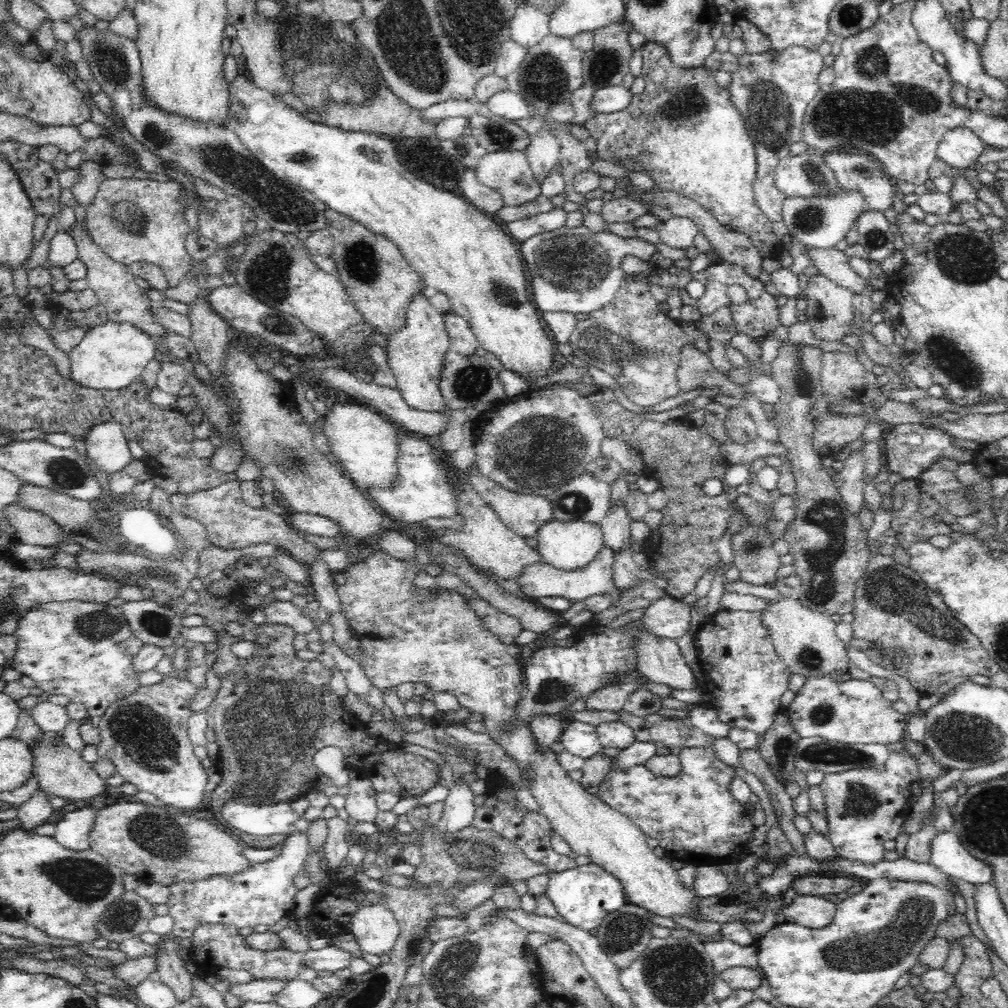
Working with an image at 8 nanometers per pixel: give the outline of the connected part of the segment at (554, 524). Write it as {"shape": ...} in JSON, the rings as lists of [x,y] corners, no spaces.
{"shape":[[[552,519],[540,526],[536,534],[536,549],[543,562],[560,570],[580,570],[596,558],[605,545],[600,524],[584,521],[562,521]]]}

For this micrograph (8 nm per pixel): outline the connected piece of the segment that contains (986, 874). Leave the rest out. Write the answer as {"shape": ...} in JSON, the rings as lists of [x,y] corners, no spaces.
{"shape":[[[953,830],[938,832],[932,838],[931,858],[929,862],[940,868],[944,874],[960,878],[964,882],[993,884],[992,867],[977,859],[962,845],[959,836]]]}

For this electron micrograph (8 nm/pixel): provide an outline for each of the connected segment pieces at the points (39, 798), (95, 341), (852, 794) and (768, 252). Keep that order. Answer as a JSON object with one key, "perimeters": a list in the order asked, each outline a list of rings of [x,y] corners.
{"perimeters":[[[[41,788],[34,790],[32,796],[16,809],[21,829],[28,832],[33,832],[36,826],[44,824],[54,812],[48,797],[46,797],[46,792]]],[[[105,320],[88,329],[67,356],[71,364],[71,376],[78,383],[98,391],[115,391],[130,386],[138,380],[146,364],[156,354],[156,341],[132,323]]],[[[890,752],[881,771],[848,769],[825,774],[819,786],[824,794],[827,836],[837,855],[852,862],[874,864],[884,859],[884,842],[898,836],[911,805],[906,797],[910,783],[919,779],[919,763],[908,752]]],[[[648,41],[641,48],[641,54],[643,56],[643,70],[641,75],[645,80],[645,88],[643,92],[632,96],[630,104],[624,110],[610,114],[596,113],[592,119],[588,119],[583,124],[584,128],[588,130],[588,133],[591,135],[591,137],[598,142],[597,152],[599,154],[599,157],[602,158],[603,160],[606,160],[607,162],[612,160],[620,160],[620,158],[634,158],[634,161],[625,161],[624,163],[620,164],[626,164],[626,162],[634,162],[634,164],[640,166],[640,168],[638,168],[638,172],[645,172],[645,174],[648,174],[648,176],[650,176],[650,178],[654,181],[655,187],[660,188],[661,190],[664,191],[672,191],[675,192],[677,195],[686,196],[688,199],[694,200],[701,208],[704,208],[705,211],[710,212],[713,215],[713,219],[716,220],[718,224],[721,224],[721,227],[730,227],[730,229],[734,231],[742,232],[742,234],[748,235],[748,238],[750,238],[750,241],[754,243],[754,246],[756,246],[758,252],[760,253],[760,255],[762,255],[763,259],[778,258],[781,251],[783,250],[782,243],[780,242],[780,239],[776,237],[776,235],[772,231],[772,222],[764,215],[764,212],[761,212],[761,209],[758,207],[758,204],[756,203],[755,200],[755,193],[753,192],[753,186],[756,180],[756,172],[758,170],[756,159],[756,148],[754,142],[752,142],[751,137],[749,136],[749,133],[747,132],[747,129],[745,128],[744,119],[742,118],[742,115],[738,112],[738,109],[733,105],[733,102],[731,101],[731,96],[730,93],[728,92],[728,89],[716,83],[716,81],[714,80],[714,72],[708,69],[705,65],[703,67],[688,67],[688,68],[676,67],[676,63],[672,63],[672,59],[668,58],[668,51],[665,50],[664,45]]]]}

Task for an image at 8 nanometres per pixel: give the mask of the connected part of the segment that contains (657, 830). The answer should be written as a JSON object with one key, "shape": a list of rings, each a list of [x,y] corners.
{"shape":[[[710,747],[684,748],[681,758],[682,770],[673,777],[656,776],[642,764],[611,771],[604,777],[596,795],[609,807],[632,820],[647,837],[656,838],[672,860],[690,861],[694,865],[721,865],[743,858],[755,826],[748,810],[730,791],[729,784],[736,776],[736,770],[718,759],[716,752]]]}

